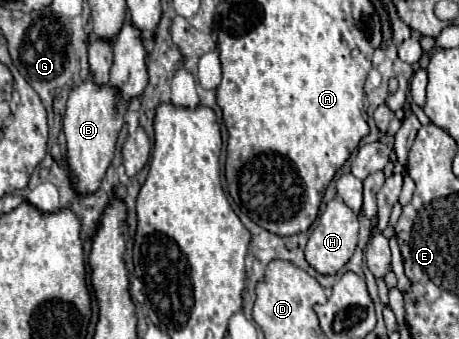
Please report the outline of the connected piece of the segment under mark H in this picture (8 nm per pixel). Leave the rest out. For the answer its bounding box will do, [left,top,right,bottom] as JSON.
[306,197,358,275]

